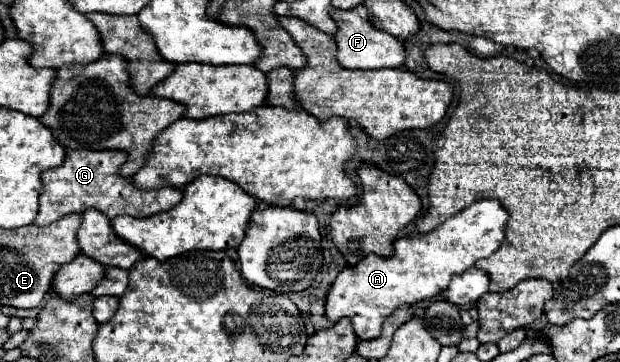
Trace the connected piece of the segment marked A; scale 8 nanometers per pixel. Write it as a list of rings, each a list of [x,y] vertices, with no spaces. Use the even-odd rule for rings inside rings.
[[[481,199],[469,207],[465,207],[463,211],[455,213],[453,217],[449,217],[445,223],[441,223],[437,229],[433,229],[431,233],[425,235],[411,235],[411,237],[401,237],[397,239],[395,245],[395,255],[393,257],[375,257],[373,253],[367,255],[363,261],[359,261],[353,267],[345,267],[337,279],[333,281],[333,285],[327,291],[327,299],[325,299],[325,317],[331,323],[337,323],[339,319],[347,317],[351,319],[351,325],[355,329],[355,335],[361,341],[371,341],[375,337],[379,337],[381,333],[381,325],[385,321],[387,315],[391,315],[395,309],[405,307],[405,305],[415,305],[423,299],[435,297],[437,293],[445,291],[451,277],[459,275],[463,271],[467,271],[469,267],[475,265],[475,261],[489,257],[491,253],[495,253],[499,249],[499,243],[505,237],[505,225],[507,223],[507,211],[495,201],[495,199]]]

